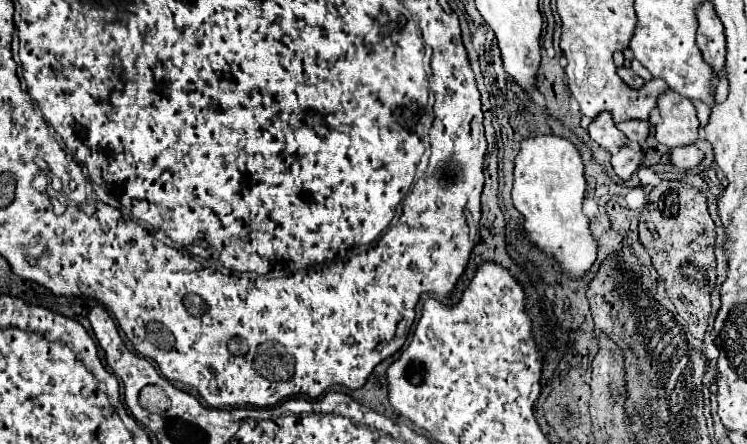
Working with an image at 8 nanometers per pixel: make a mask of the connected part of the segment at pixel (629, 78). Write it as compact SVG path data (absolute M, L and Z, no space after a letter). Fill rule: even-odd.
M618 68L618 74L620 74L620 78L630 86L630 88L634 88L634 90L638 90L638 88L642 88L642 84L644 84L644 80L640 78L640 76L636 76L630 68Z

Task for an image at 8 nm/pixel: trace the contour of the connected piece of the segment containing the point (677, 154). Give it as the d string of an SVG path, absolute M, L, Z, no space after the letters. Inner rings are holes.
M686 146L672 150L672 164L682 170L694 170L704 160L704 152L698 146Z

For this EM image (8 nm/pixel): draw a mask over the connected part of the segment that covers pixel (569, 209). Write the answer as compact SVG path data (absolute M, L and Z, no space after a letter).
M554 134L528 136L520 142L514 166L512 200L526 218L528 238L548 256L556 258L568 276L582 276L596 260L598 242L590 232L588 218L582 212L586 180L584 164L576 146Z

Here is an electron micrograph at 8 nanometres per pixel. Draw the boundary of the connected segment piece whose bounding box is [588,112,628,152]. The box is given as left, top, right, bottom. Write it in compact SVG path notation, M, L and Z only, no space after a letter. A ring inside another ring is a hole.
M608 112L598 114L590 126L588 126L590 136L606 150L616 152L620 146L624 146L628 142L628 138L624 138L624 134L616 128L616 124L612 122L612 116Z

